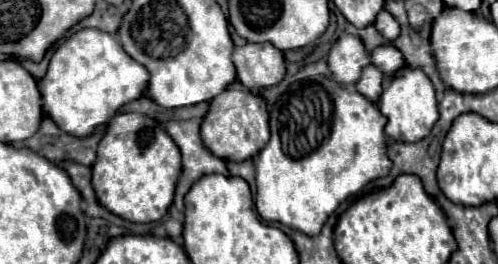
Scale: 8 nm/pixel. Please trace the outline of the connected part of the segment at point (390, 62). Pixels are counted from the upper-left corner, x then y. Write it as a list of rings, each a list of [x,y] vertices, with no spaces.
[[[383,44],[371,52],[371,64],[377,66],[383,74],[393,76],[405,66],[405,58],[393,44]]]

